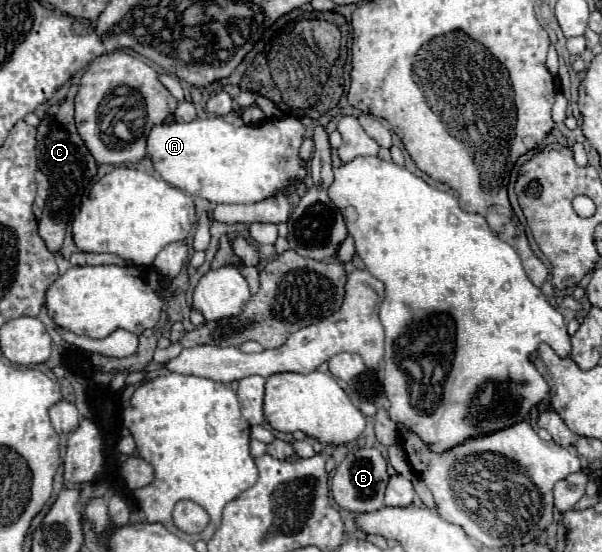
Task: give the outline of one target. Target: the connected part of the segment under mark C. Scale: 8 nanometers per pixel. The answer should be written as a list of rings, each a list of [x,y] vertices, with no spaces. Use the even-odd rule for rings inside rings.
[[[76,86],[70,88],[68,96],[60,104],[52,104],[44,118],[42,124],[38,126],[38,168],[48,176],[50,180],[50,194],[46,198],[44,212],[40,216],[40,236],[46,240],[48,250],[54,254],[62,248],[66,228],[72,222],[74,214],[80,208],[80,198],[94,178],[98,166],[90,152],[86,152],[86,146],[82,144],[82,138],[76,132],[74,126],[74,96],[76,96]]]

